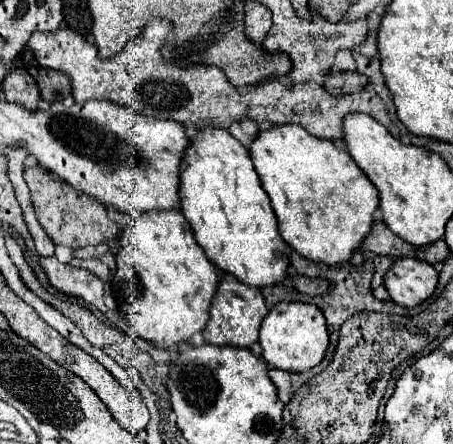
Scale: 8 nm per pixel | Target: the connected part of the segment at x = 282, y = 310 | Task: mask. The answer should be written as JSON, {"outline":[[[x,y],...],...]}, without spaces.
{"outline":[[[282,301],[276,303],[260,325],[260,345],[264,361],[274,369],[290,373],[308,371],[318,365],[328,349],[328,329],[322,311],[310,303]]]}

